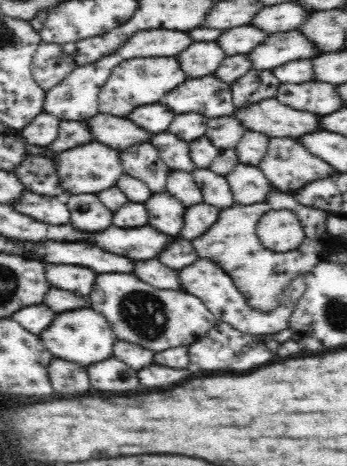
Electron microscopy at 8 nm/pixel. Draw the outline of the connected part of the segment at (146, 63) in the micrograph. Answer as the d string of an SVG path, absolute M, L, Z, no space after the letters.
M177 57L133 58L123 61L112 70L111 76L98 94L99 112L126 117L139 106L159 103L165 94L185 82L186 78Z

